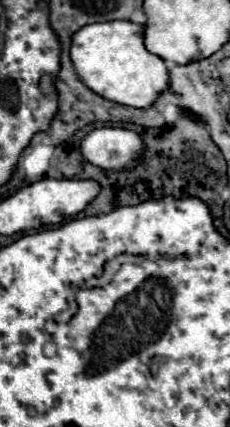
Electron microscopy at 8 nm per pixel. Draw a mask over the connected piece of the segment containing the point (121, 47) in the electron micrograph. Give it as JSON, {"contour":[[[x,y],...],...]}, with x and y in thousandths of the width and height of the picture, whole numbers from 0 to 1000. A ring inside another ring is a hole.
{"contour":[[[461,49],[461,54],[400,54],[400,59],[357,63],[313,87],[304,133],[313,133],[339,180],[409,218],[426,218],[452,232],[478,232],[496,241],[548,246],[548,251],[600,251],[600,255],[652,251],[652,246],[670,246],[687,222],[704,222],[704,213],[722,213],[722,204],[739,204],[739,171],[730,171],[722,148],[704,138],[687,138],[687,129],[661,129],[652,119],[635,119],[635,105],[617,101],[617,59],[574,54],[574,49]]]}

